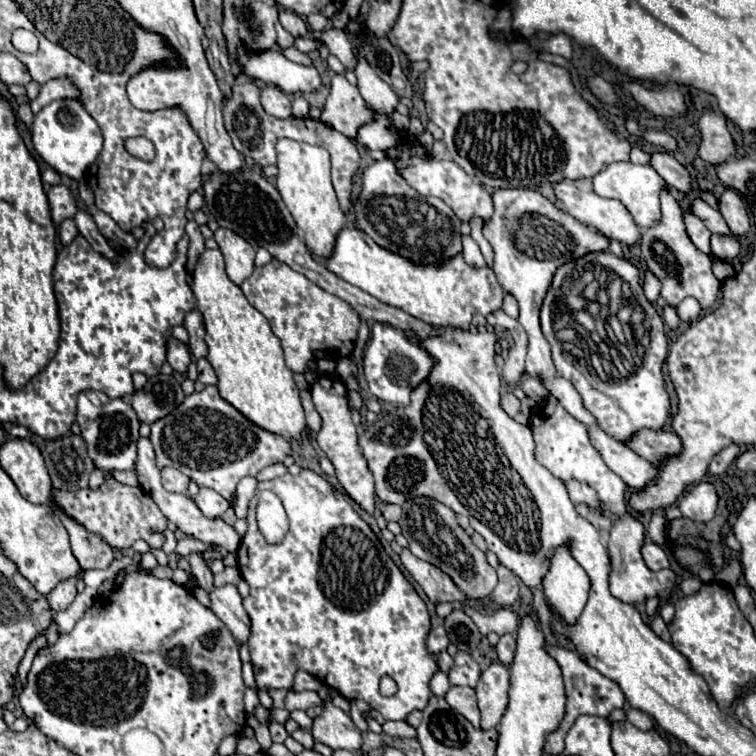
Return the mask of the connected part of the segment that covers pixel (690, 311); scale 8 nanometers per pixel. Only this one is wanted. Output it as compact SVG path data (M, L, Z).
M685 298L679 304L677 314L679 314L683 324L689 324L689 322L693 322L693 320L697 320L701 316L701 308L699 308L699 304L695 304L695 298Z

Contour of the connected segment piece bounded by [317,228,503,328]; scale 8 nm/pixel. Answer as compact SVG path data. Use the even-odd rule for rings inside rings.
M343 228L337 234L331 256L317 260L341 280L427 324L463 324L463 328L469 328L473 314L485 316L499 308L503 300L503 290L499 288L493 270L487 266L477 270L465 264L461 254L443 266L413 266L409 260L379 248L357 228Z

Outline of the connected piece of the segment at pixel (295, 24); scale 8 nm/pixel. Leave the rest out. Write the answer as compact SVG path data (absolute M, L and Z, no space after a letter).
M281 10L281 12L279 12L279 20L281 20L283 28L285 28L291 36L295 36L295 38L305 36L305 34L309 32L309 30L307 30L307 22L305 22L301 16L297 16L295 12L291 12L291 10Z

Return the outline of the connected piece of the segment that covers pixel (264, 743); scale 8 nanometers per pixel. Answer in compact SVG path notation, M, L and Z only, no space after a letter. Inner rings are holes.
M249 718L247 720L247 724L255 730L255 738L257 738L257 742L261 744L261 750L263 752L267 752L269 748L271 748L271 736L269 736L269 730L267 730L267 726L265 724L261 724L257 718Z

